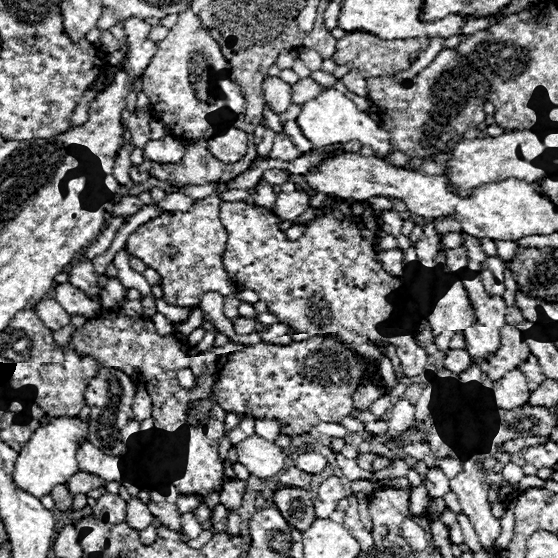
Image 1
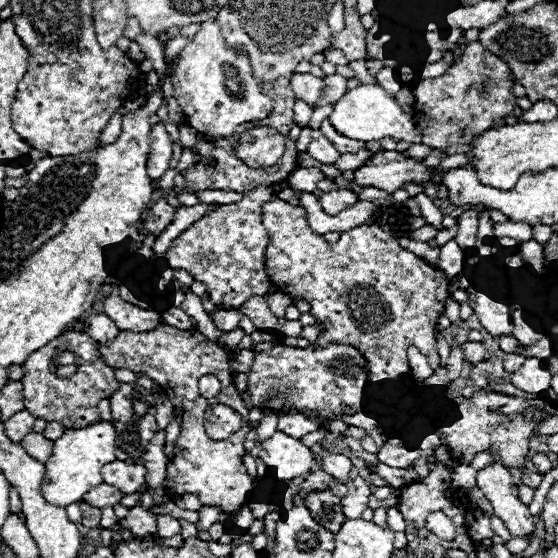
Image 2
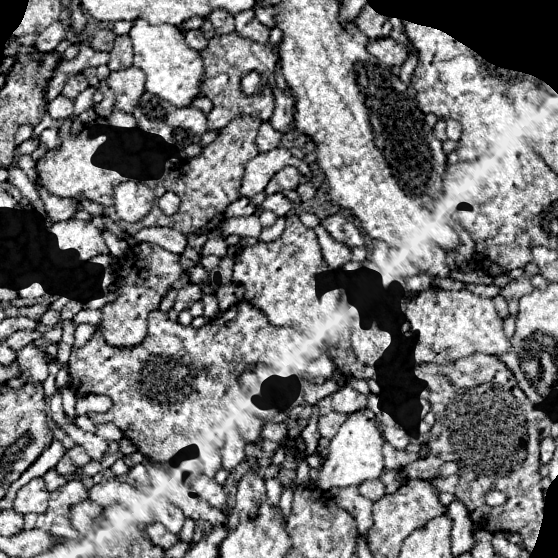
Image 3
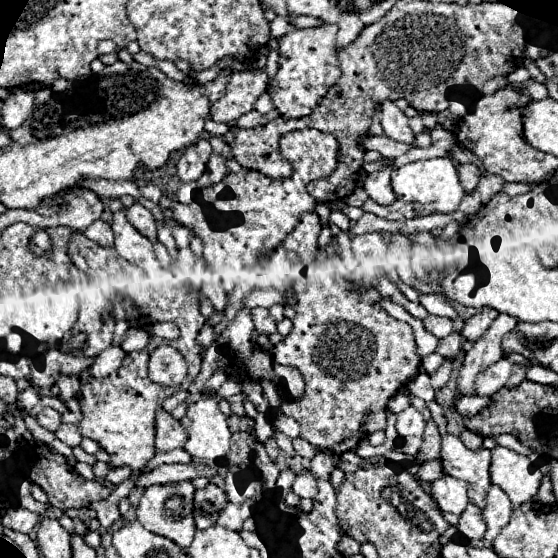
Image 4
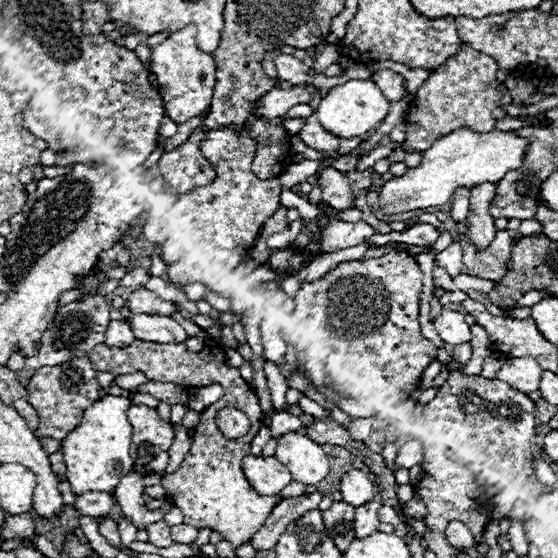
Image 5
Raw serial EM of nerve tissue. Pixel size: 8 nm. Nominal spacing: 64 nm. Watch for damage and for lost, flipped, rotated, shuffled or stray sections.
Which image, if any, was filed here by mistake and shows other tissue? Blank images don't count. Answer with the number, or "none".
none

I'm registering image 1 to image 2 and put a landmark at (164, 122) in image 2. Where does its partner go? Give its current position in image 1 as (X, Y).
(130, 113)

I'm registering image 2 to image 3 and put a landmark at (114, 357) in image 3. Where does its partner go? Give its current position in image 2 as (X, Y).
(370, 366)

